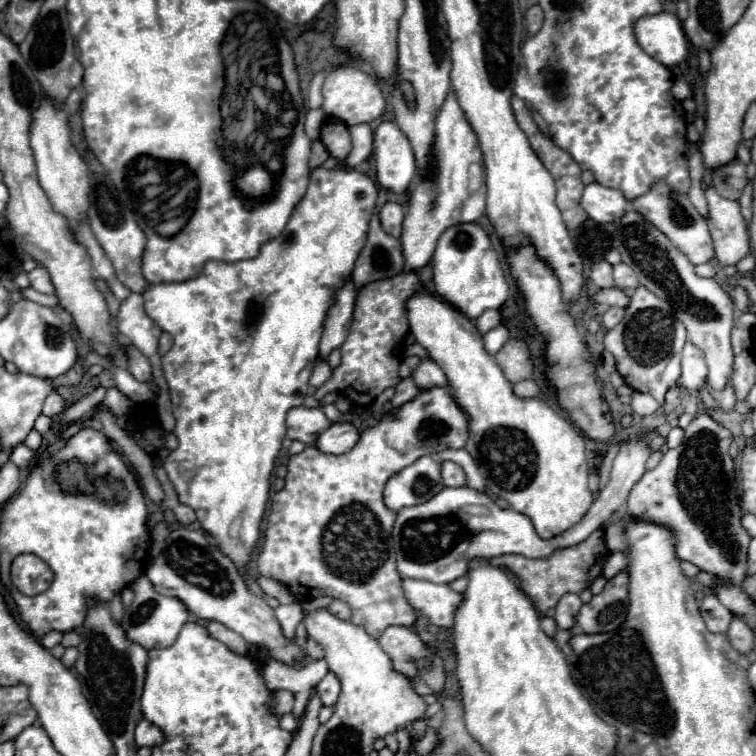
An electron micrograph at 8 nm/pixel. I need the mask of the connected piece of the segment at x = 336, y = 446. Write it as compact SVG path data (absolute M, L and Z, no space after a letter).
M336 422L316 440L316 448L326 454L344 454L350 452L360 440L360 430L348 422Z

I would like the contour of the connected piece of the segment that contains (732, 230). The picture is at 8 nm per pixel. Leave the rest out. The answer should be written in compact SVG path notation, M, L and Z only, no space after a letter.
M714 188L706 190L708 228L712 234L716 258L720 266L738 264L750 252L748 228L736 200L726 200Z

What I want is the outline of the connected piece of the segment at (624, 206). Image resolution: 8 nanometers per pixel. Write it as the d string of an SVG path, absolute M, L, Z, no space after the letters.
M594 182L584 188L582 208L594 222L608 224L624 216L624 212L628 210L628 200L624 200L622 192L616 192L614 188L604 188L602 184Z

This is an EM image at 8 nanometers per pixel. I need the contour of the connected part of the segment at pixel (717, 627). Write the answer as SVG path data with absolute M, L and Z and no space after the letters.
M708 594L702 600L700 614L706 622L706 628L714 634L724 634L728 630L728 624L732 622L732 612L728 608L724 608L714 594Z

